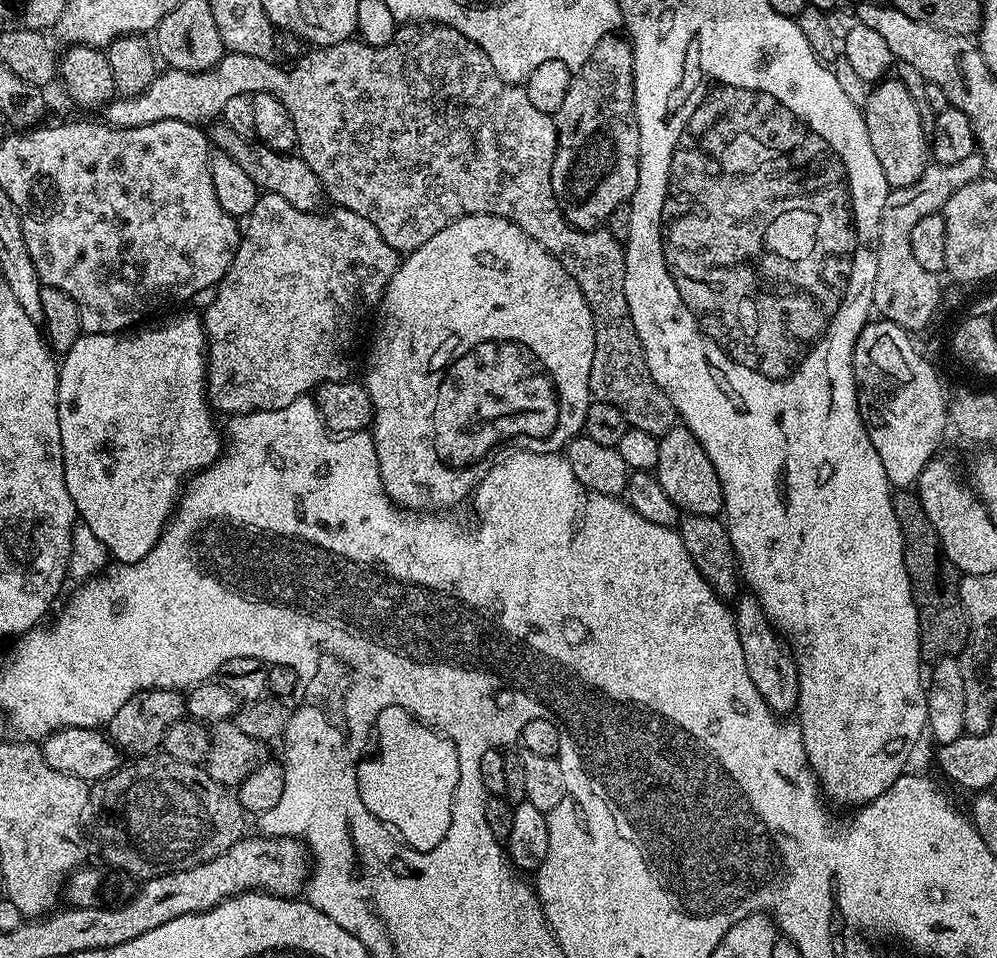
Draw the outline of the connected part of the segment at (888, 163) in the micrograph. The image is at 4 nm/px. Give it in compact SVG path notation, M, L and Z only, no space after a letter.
M884 78L879 81L869 91L868 101L862 105L866 130L870 134L870 146L874 146L874 155L878 157L878 162L882 166L882 174L886 174L886 182L889 189L910 186L922 178L922 174L930 163L930 136L923 132L921 119L918 118L917 107L910 98L910 93L906 90L898 78Z

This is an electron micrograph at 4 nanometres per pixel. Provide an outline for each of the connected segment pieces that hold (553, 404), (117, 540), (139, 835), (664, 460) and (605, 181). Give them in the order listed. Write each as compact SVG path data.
M474 214L451 220L442 230L438 230L438 234L434 234L434 238L430 238L430 242L418 246L418 250L407 253L401 259L395 274L384 287L384 296L380 300L375 320L376 333L368 348L368 361L364 364L362 383L370 394L372 403L370 431L374 450L378 454L382 486L396 507L417 514L452 510L448 508L462 503L467 496L469 499L482 478L486 478L494 463L492 451L495 448L559 453L567 449L568 443L575 436L583 433L586 410L594 400L588 390L590 366L594 362L594 318L590 314L590 306L586 306L586 298L582 298L578 282L574 282L574 278L566 274L561 264L514 222L490 214Z
M199 311L180 312L161 324L152 324L149 328L136 326L131 330L117 332L103 332L102 334L81 334L78 342L70 346L70 350L63 353L58 364L58 426L62 430L62 458L64 459L64 473L66 474L66 490L70 490L70 498L76 507L76 515L90 530L94 530L98 542L106 546L109 557L122 564L133 564L158 542L164 532L172 513L182 495L186 481L193 474L208 468L222 455L222 432L216 429L212 421L213 409L208 402L206 391L206 341L204 339L204 322Z
M152 754L139 762L128 763L105 780L95 781L90 788L91 807L100 811L100 825L96 832L108 843L104 856L114 867L143 882L167 872L190 870L202 862L210 862L218 858L218 854L230 850L230 846L245 835L246 813L240 805L239 795L214 782L201 765L178 762L163 754Z
M683 426L671 428L666 435L659 437L658 462L654 469L658 482L662 482L662 490L670 494L670 502L679 506L681 513L689 516L719 517L724 510L722 482L718 482L718 470L714 470L714 462L706 458L706 450Z
M624 34L602 38L594 46L590 58L572 73L570 90L554 114L556 122L556 153L552 167L552 185L560 211L574 228L591 230L607 225L608 219L631 201L638 186L640 169L640 127L634 98L634 54L632 42Z

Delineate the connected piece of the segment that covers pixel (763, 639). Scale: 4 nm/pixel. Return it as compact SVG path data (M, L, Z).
M751 594L741 595L735 601L734 615L738 642L742 642L742 658L746 658L746 674L750 674L754 690L762 694L766 706L770 706L770 710L777 716L784 718L789 715L787 712L795 713L800 702L800 683L796 659L792 657L792 650L787 640Z

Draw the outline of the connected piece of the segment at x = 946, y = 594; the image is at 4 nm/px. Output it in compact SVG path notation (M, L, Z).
M900 490L892 497L894 514L902 530L904 561L912 587L912 597L918 610L920 655L925 661L935 662L947 656L956 656L968 641L968 615L960 597L961 573L956 571L940 545L938 534L922 510L919 495L912 490Z

